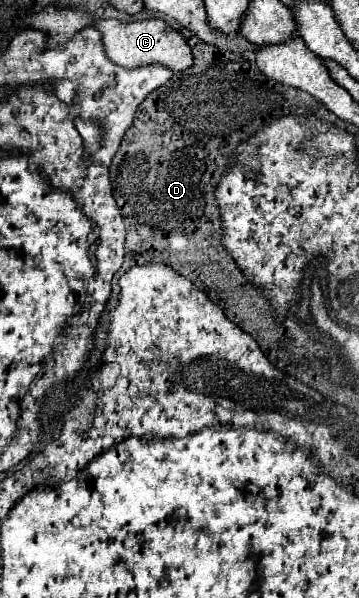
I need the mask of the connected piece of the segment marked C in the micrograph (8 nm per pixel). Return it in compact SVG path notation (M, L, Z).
M102 19L96 21L94 27L102 33L106 55L124 69L134 69L146 63L166 63L174 71L186 71L194 65L194 55L182 33L172 29L162 19L144 19L132 23L122 23L118 19Z

